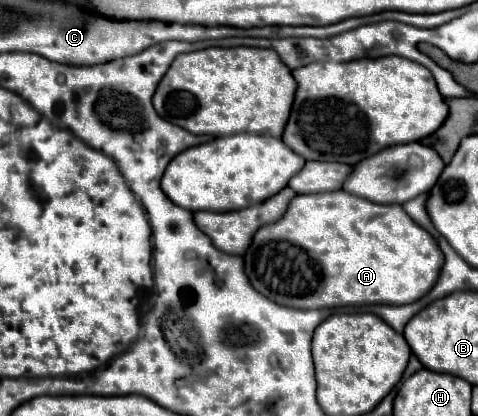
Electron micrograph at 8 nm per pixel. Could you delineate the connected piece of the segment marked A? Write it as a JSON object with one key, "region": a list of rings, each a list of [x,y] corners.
{"region":[[[337,190],[337,192],[325,192],[325,194],[295,196],[291,200],[285,216],[279,222],[259,228],[253,238],[253,244],[249,246],[249,252],[245,254],[245,272],[251,280],[251,284],[269,300],[273,300],[281,306],[291,306],[291,308],[301,308],[301,310],[317,310],[317,308],[361,306],[361,304],[411,304],[411,302],[417,302],[437,282],[443,262],[445,262],[445,258],[441,256],[441,248],[437,248],[437,240],[433,240],[433,236],[427,230],[423,230],[419,224],[413,224],[413,220],[409,220],[409,214],[403,210],[403,206],[399,206],[399,204],[387,204],[387,206],[373,204],[373,202],[353,196],[345,190]]]}

